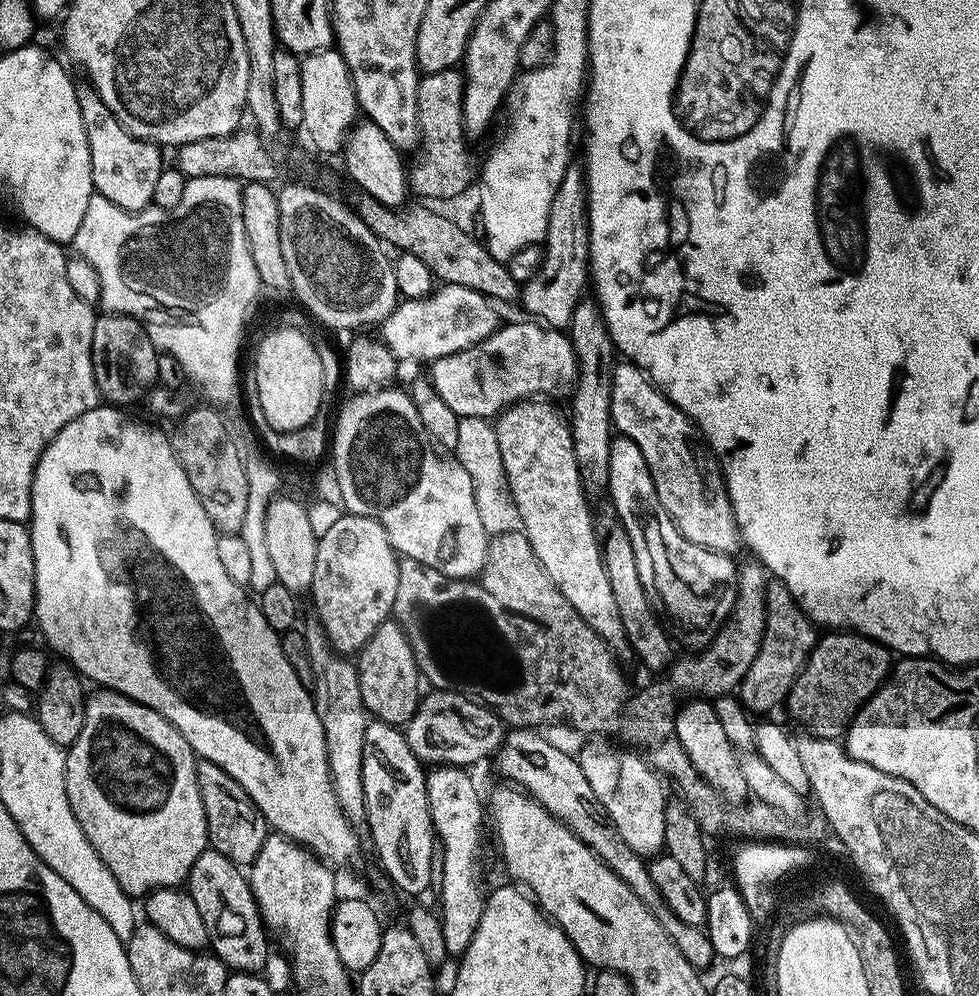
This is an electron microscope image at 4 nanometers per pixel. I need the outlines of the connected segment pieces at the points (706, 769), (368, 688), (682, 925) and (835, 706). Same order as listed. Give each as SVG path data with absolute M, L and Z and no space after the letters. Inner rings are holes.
M692 698L687 702L689 704L685 708L681 707L675 715L674 739L680 743L682 750L686 750L694 770L698 770L700 777L716 793L729 802L747 797L749 793L746 781L742 778L739 769L737 751L733 748L730 739L726 738L726 733L722 730L721 723L718 722L713 705L704 698Z
M389 618L380 624L378 630L374 630L372 637L360 649L358 671L365 709L377 720L397 726L406 725L416 712L418 697L422 692L422 680L418 675L416 660L412 657L408 636L395 619Z
M512 728L505 735L501 746L494 755L496 768L504 775L503 779L507 783L525 791L528 795L534 797L545 810L552 815L562 826L566 826L590 851L598 857L638 898L651 910L654 918L666 930L666 934L682 950L682 958L690 962L693 968L704 970L711 960L714 960L714 953L710 946L710 938L703 927L695 928L682 918L678 918L666 906L666 902L660 894L658 888L648 873L645 857L638 855L618 834L614 822L610 822L610 814L598 802L590 782L586 782L586 774L582 770L579 759L568 752L563 752L556 744L551 744L546 737L540 736L539 731L531 728Z
M847 630L829 631L817 639L803 670L792 683L792 689L788 691L786 709L788 708L789 714L804 727L805 733L829 738L839 737L846 726L856 719L860 707L887 681L893 667L893 653L877 640L870 640L867 636Z

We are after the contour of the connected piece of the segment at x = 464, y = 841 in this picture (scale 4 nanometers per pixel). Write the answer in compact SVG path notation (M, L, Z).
M436 766L427 773L426 794L430 802L430 818L432 830L436 833L436 839L445 850L443 855L443 885L438 893L441 908L438 908L440 925L442 926L442 938L448 951L448 956L459 958L470 946L470 938L474 938L474 930L478 930L478 922L484 913L484 901L486 899L486 887L480 881L480 827L485 827L486 812L482 807L482 792L476 789L476 784L467 776L468 772L463 767Z

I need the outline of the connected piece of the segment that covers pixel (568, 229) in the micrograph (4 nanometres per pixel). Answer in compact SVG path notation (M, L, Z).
M569 163L566 174L562 174L562 182L558 182L558 190L554 190L554 202L550 202L550 218L548 229L542 241L544 261L534 278L522 286L518 297L519 303L524 303L524 308L529 312L533 321L539 322L546 328L557 330L567 329L572 320L574 306L585 295L584 284L590 280L590 265L588 263L588 181L584 169L579 163Z

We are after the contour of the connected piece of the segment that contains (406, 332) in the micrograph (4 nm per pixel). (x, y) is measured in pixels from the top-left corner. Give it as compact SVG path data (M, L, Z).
M441 283L431 295L422 300L399 301L398 315L389 316L382 325L382 343L390 349L398 349L401 361L431 362L446 354L458 354L462 350L473 348L475 344L481 344L501 327L502 320L496 317L495 307L497 305L489 297L470 286Z

